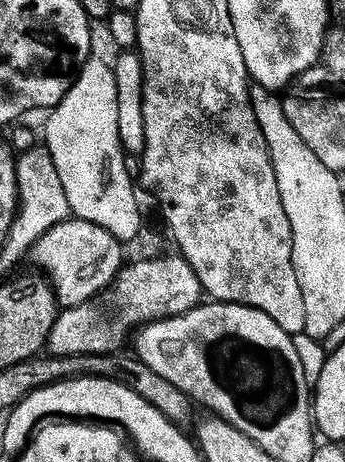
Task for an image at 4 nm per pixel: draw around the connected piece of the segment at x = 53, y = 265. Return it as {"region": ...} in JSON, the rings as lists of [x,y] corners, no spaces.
{"region":[[[71,219],[52,227],[48,235],[41,237],[36,244],[30,246],[28,257],[39,265],[51,285],[54,295],[62,309],[80,307],[80,303],[88,303],[96,295],[109,289],[124,268],[122,261],[123,242],[117,241],[104,227],[96,227],[96,223]]]}

